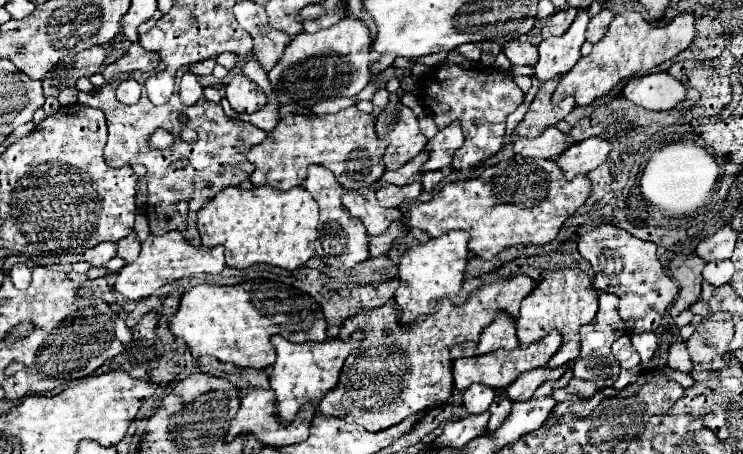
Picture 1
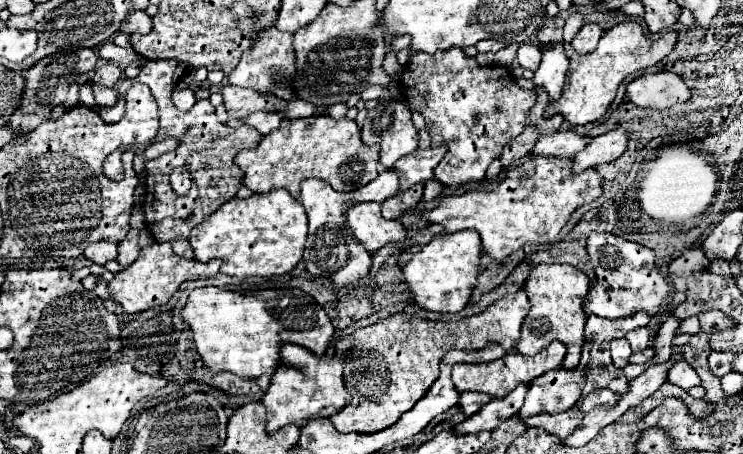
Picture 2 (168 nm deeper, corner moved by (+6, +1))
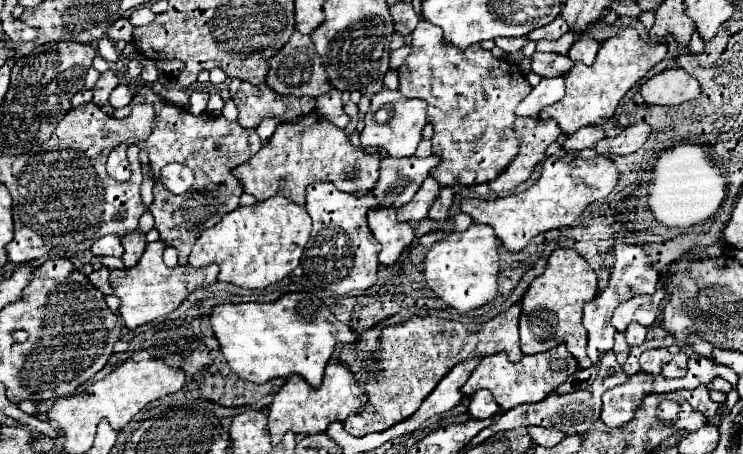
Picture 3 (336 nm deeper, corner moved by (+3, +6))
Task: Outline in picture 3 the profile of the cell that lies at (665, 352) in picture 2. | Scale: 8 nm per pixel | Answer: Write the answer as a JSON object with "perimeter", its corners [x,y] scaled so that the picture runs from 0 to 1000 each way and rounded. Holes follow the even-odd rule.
{"perimeter":[[[899,767],[869,771],[861,784],[861,811],[864,811],[864,819],[872,819],[872,824],[888,824],[888,806],[902,797],[902,789],[904,789],[904,780],[899,775]]]}

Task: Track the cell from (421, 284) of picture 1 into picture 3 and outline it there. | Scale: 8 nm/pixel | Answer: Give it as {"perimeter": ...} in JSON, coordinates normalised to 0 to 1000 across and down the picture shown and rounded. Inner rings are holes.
{"perimeter":[[[635,493],[624,511],[606,511],[598,529],[584,533],[571,568],[571,612],[576,634],[595,656],[606,678],[630,687],[659,665],[668,643],[670,617],[670,524],[654,493]]]}

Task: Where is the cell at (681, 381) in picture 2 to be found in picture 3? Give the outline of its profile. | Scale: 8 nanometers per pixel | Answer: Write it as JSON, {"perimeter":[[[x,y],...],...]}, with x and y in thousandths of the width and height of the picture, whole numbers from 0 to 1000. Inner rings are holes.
{"perimeter":[[[948,846],[939,850],[939,855],[934,855],[934,859],[918,859],[918,872],[929,885],[929,894],[931,894],[934,903],[948,907],[950,916],[956,916],[956,934],[969,934],[969,921],[961,921],[966,890],[956,881],[953,855],[950,855]]]}

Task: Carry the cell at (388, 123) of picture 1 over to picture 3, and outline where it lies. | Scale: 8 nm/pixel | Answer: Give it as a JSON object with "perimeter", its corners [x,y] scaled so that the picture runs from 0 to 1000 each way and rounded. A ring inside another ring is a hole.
{"perimeter":[[[522,194],[503,207],[498,242],[490,256],[490,286],[485,295],[485,313],[490,326],[506,322],[517,326],[525,344],[541,348],[555,344],[560,335],[563,313],[568,308],[568,282],[573,278],[573,225],[544,216],[536,198],[528,203]]]}

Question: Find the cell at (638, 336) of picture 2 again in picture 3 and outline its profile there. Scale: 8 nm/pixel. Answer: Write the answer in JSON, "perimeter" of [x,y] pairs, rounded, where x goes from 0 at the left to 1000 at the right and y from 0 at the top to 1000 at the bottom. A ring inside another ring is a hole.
{"perimeter":[[[851,709],[845,722],[843,722],[843,749],[845,749],[845,758],[848,762],[861,762],[867,749],[869,749],[869,731],[872,731],[872,722],[869,718],[864,718],[864,714],[859,714],[859,709]]]}

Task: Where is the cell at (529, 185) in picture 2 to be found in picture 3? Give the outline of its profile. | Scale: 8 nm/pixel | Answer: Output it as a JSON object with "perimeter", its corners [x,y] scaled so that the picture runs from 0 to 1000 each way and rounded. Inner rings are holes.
{"perimeter":[[[799,330],[764,335],[756,348],[738,344],[727,361],[727,392],[708,423],[668,441],[624,436],[619,441],[619,463],[627,467],[635,489],[662,498],[668,524],[684,555],[700,555],[727,511],[767,498],[794,445],[816,436],[826,419],[829,401],[832,374],[821,348],[802,339]]]}

